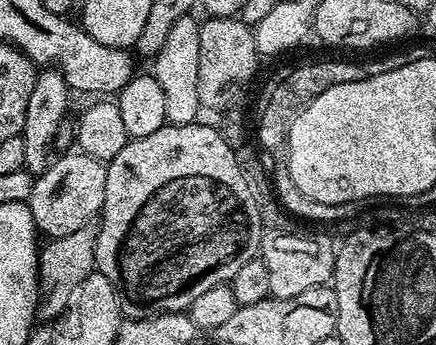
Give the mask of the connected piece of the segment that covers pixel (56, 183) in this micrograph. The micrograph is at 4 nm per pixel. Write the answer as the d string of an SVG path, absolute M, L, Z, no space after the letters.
M82 152L63 154L35 178L33 192L26 201L35 221L36 231L48 239L69 236L77 228L92 225L100 217L105 200L106 165Z

